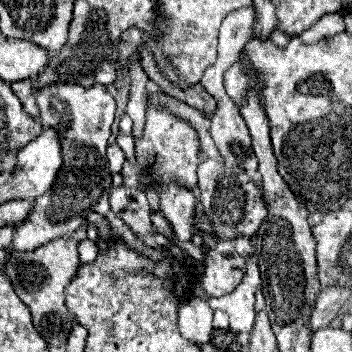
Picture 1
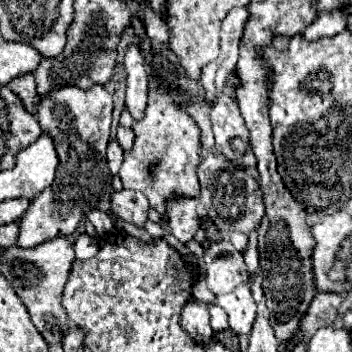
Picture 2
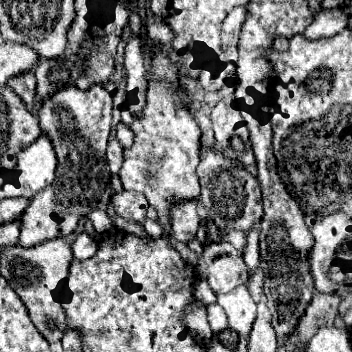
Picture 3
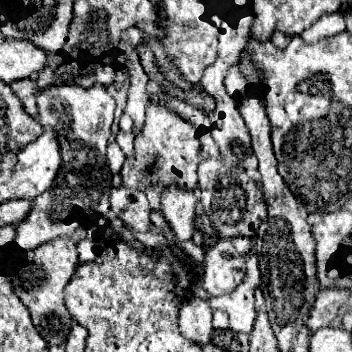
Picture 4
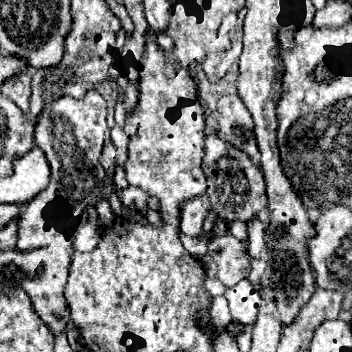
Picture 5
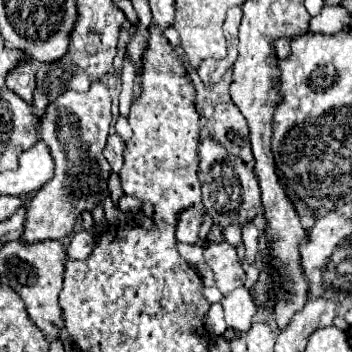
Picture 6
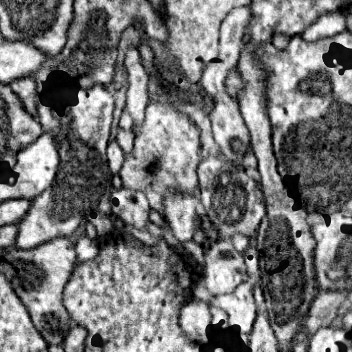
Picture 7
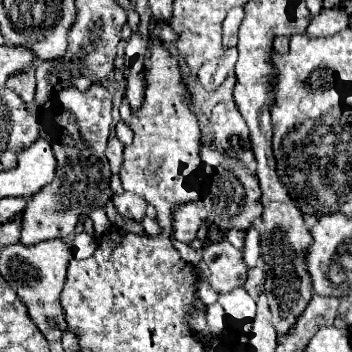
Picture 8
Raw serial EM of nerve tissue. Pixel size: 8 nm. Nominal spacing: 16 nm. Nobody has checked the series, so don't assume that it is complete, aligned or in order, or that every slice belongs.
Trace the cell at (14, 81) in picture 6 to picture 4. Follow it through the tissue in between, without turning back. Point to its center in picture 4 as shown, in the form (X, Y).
(25, 89)

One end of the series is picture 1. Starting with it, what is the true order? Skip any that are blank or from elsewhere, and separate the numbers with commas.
1, 4, 7, 2, 3, 8, 5, 6

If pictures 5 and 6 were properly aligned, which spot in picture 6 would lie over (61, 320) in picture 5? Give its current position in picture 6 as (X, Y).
(56, 327)

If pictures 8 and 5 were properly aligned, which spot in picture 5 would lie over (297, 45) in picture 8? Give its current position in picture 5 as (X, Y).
(302, 38)

